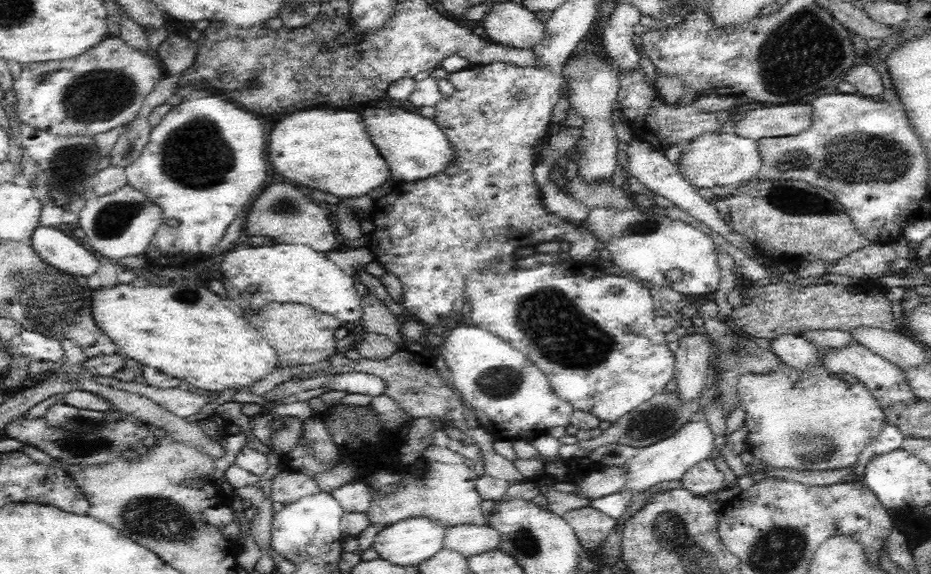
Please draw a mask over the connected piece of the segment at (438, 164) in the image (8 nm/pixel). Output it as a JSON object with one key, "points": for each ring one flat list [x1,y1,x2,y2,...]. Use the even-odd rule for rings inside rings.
{"points":[[392,103,392,106,384,108,372,108,372,106,356,108,370,142,387,164,390,177,394,182,410,182,440,172,453,160,448,139,434,120,429,120,416,112,408,112,398,106,400,105]]}

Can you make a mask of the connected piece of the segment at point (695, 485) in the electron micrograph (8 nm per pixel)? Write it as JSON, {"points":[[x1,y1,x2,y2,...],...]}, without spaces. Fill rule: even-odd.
{"points":[[712,459,702,460,688,468,681,478,683,488,704,498,713,497,718,491,726,489,724,484,724,475,716,469]]}

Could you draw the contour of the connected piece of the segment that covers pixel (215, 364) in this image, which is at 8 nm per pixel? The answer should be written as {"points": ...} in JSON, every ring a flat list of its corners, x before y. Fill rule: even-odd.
{"points":[[154,283,149,284,115,284,106,285,93,290,91,296,91,313,94,317,95,323,100,328,102,334,105,334,117,346,118,350,125,352,128,358,132,358,138,362,140,366,151,366,172,378,179,378,181,381,190,387,202,388,208,392,220,393,226,389,241,389,254,383,254,380,259,381,263,379,270,371,276,369,275,364,275,350,267,343,267,340,262,336,262,333,254,328,250,323,243,318,234,314,228,307,224,305,224,298,208,288,204,288,196,283,189,284,172,284,168,286,159,286]]}

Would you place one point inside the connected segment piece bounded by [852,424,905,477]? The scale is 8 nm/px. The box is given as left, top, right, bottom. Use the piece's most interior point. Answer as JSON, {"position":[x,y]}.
{"position":[889,438]}

